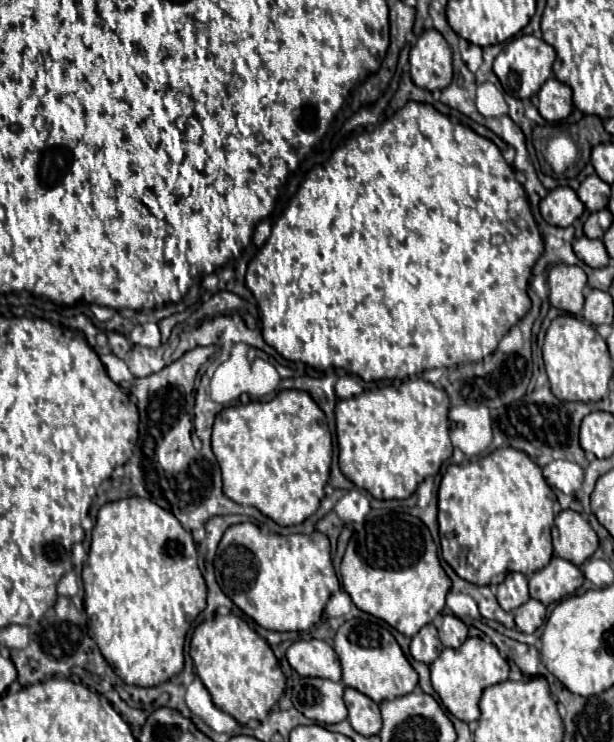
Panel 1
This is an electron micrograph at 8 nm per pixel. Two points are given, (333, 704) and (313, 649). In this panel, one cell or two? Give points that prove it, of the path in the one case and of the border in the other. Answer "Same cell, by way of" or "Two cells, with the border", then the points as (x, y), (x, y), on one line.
Two cells, with the border (295, 675), (303, 677), (330, 679), (331, 681), (342, 682)

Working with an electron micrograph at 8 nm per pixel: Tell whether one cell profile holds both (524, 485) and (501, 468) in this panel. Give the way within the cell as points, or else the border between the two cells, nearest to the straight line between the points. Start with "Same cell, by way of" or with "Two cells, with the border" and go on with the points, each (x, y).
Same cell, by way of (515, 470)

